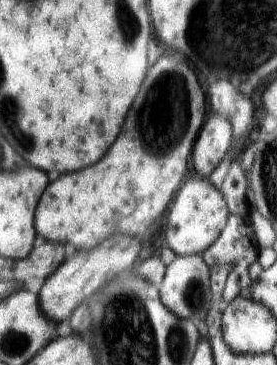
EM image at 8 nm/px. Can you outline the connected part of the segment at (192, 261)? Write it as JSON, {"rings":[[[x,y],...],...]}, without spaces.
{"rings":[[[176,255],[173,262],[166,267],[161,285],[158,288],[163,305],[170,309],[171,313],[197,325],[199,321],[205,321],[207,311],[211,309],[210,284],[210,267],[201,255],[187,257]]]}

